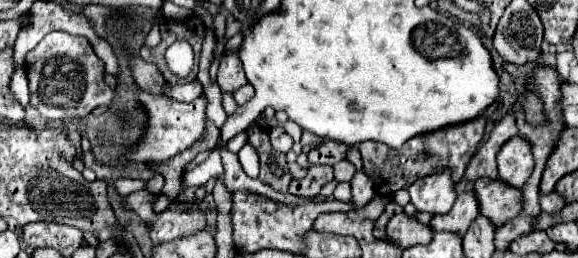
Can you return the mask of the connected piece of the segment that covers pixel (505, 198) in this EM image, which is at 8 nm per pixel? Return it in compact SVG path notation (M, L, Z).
M480 178L474 182L476 200L482 216L486 216L496 228L512 220L522 210L522 194L518 188L510 188L502 180Z

